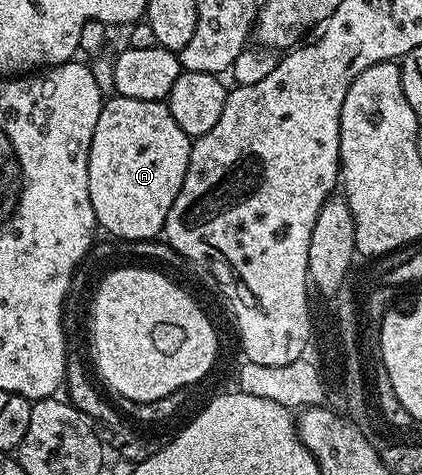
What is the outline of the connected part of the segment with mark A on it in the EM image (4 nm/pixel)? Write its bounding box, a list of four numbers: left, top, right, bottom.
[88,94,192,239]

